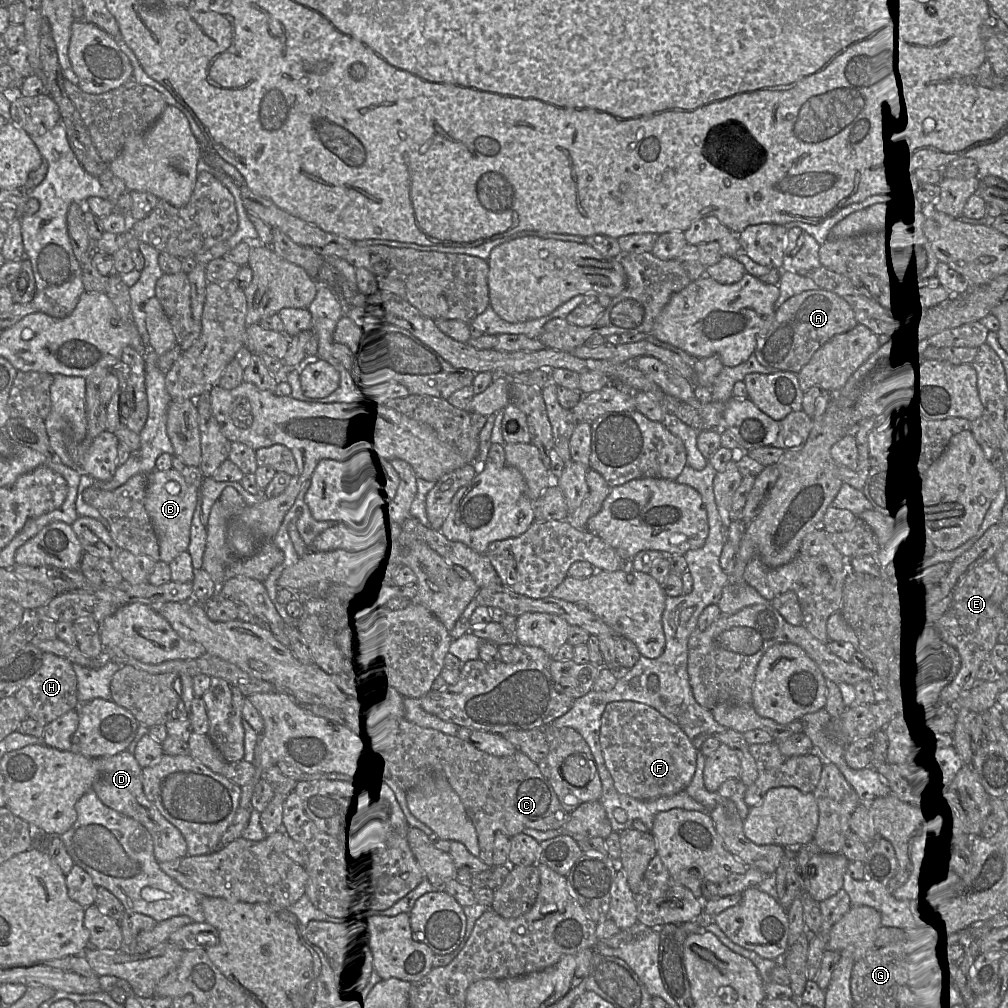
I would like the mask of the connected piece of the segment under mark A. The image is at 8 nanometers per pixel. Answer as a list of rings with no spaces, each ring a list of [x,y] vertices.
[[[822,288],[804,291],[779,306],[772,325],[757,341],[754,354],[763,366],[798,373],[821,345],[856,324],[853,310],[839,295]]]

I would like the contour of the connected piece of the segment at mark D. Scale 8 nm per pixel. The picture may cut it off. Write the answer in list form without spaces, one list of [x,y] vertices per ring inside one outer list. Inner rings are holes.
[[[128,750],[98,760],[99,777],[93,789],[101,802],[141,823],[150,833],[154,856],[161,862],[175,860],[187,855],[187,843],[181,831],[170,823],[145,796],[142,784],[142,767]]]

